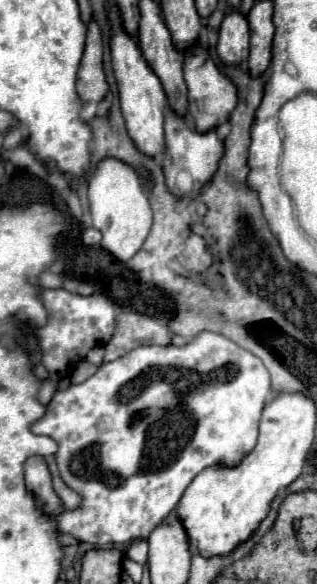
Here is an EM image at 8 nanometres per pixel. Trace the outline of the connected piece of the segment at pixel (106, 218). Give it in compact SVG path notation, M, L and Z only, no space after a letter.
M102 160L90 178L88 202L94 228L102 232L102 248L116 260L128 262L140 250L148 236L148 228L152 226L152 208L138 174L128 164L120 164L120 160Z

